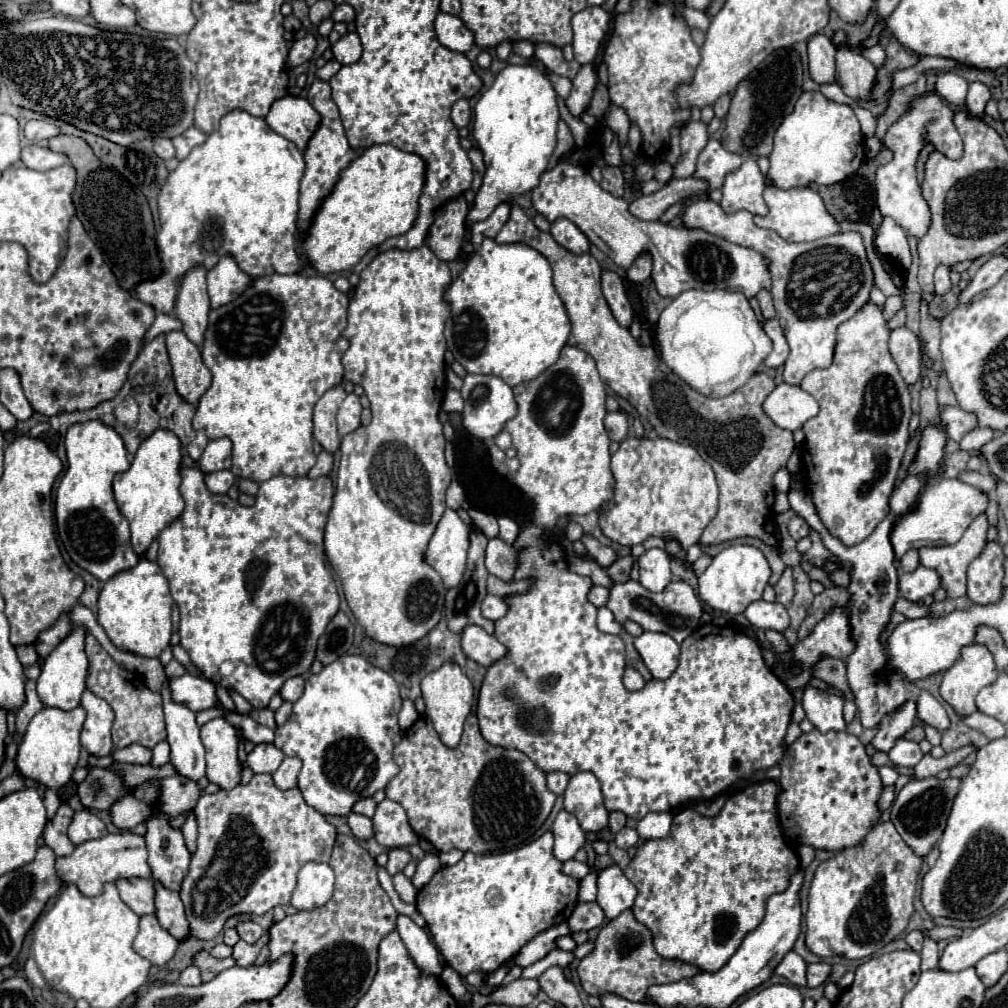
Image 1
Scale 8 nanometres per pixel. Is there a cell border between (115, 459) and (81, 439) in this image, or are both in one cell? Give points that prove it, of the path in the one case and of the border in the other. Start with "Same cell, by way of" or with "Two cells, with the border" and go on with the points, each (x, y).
Same cell, by way of (95, 455)

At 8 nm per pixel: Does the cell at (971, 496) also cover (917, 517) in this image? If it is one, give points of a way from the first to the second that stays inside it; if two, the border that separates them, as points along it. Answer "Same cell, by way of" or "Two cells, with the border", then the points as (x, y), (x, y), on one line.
Same cell, by way of (943, 515)

